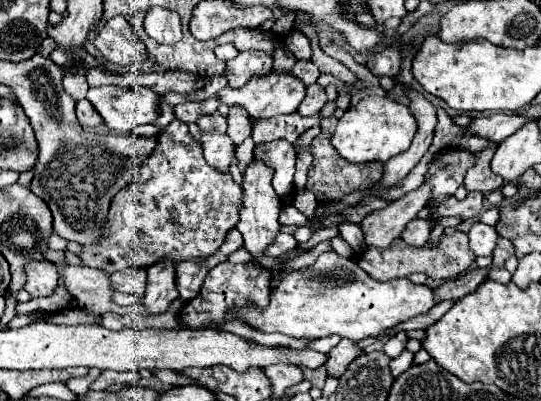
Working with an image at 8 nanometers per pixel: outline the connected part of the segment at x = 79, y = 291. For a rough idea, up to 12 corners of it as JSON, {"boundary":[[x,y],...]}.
{"boundary":[[65,267],[61,281],[79,307],[103,315],[139,313],[113,302],[109,273]]}

